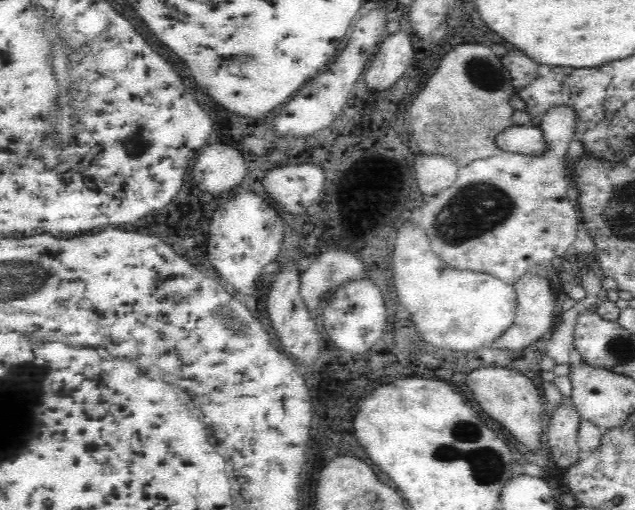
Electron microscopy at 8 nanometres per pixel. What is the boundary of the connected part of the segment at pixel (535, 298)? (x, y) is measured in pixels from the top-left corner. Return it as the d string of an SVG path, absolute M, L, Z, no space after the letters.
M532 268L515 282L517 288L517 313L514 323L505 331L501 337L495 339L497 347L507 347L509 350L527 348L533 341L541 339L543 335L551 329L554 323L554 304L557 297L553 295L553 287L544 268Z

